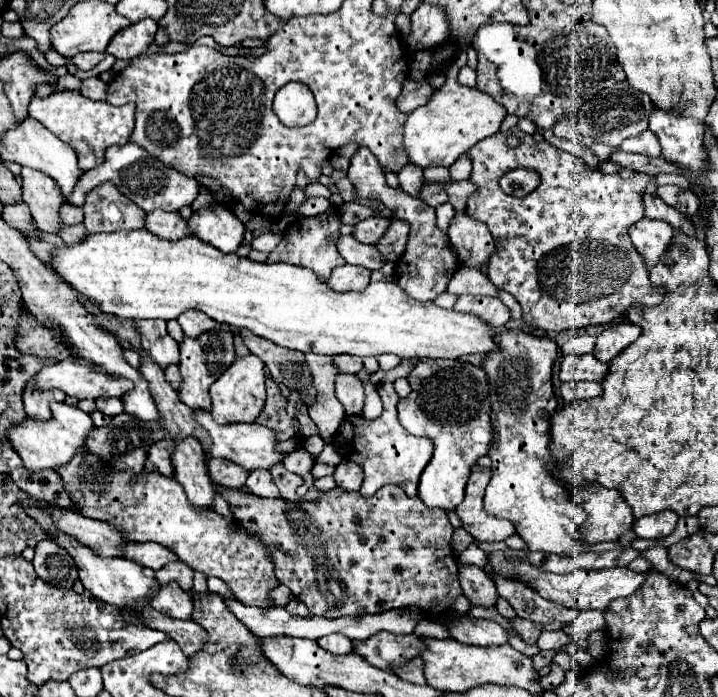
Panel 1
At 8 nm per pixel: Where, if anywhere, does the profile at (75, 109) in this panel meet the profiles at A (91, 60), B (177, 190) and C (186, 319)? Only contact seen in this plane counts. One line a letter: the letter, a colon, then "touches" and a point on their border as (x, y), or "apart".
A: apart
B: touches (104, 155)
C: apart

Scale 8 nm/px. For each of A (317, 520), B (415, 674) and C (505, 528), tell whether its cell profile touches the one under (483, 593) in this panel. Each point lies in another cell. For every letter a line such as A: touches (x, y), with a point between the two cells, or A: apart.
A: touches (458, 580)
B: apart
C: apart

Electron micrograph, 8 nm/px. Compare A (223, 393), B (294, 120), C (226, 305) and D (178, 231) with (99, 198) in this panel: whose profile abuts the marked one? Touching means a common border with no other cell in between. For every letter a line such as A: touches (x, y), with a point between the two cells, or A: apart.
A: apart
B: apart
C: touches (116, 230)
D: touches (144, 220)

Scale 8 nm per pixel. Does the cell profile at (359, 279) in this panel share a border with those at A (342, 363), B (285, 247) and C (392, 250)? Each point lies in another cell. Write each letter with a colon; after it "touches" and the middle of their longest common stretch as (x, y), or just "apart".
A: apart
B: touches (334, 268)
C: apart

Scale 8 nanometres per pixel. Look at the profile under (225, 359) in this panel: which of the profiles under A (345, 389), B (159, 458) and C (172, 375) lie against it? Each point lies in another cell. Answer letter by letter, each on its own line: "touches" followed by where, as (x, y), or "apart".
A: apart
B: apart
C: touches (181, 375)

